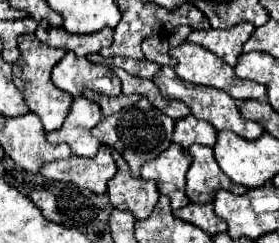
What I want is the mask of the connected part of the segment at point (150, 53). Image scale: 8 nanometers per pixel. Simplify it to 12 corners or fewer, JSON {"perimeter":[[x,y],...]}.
{"perimeter":[[161,36],[143,40],[147,60],[175,66],[169,56],[169,42]]}

